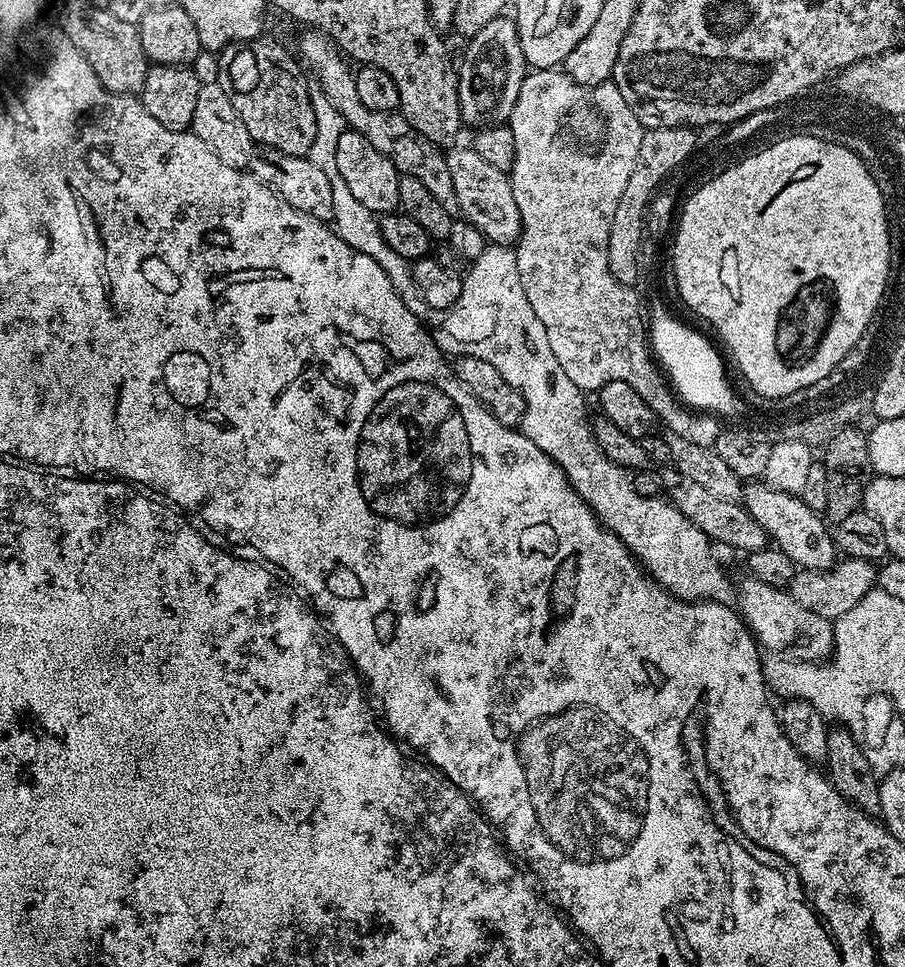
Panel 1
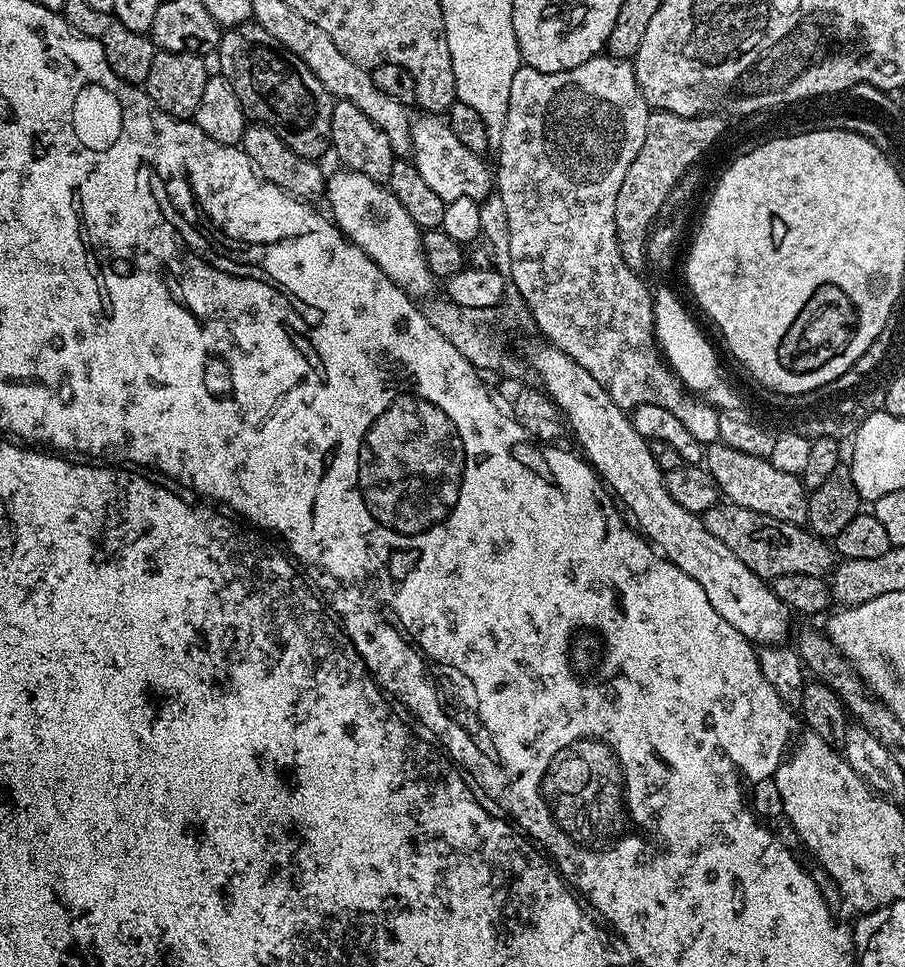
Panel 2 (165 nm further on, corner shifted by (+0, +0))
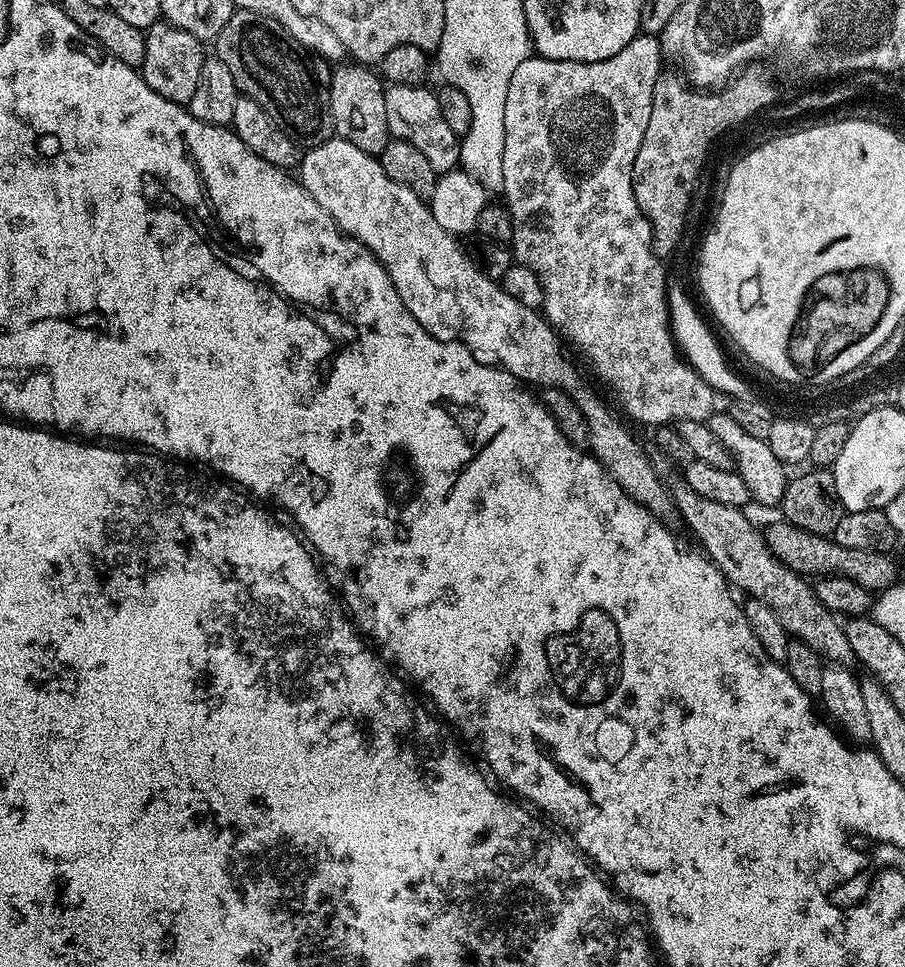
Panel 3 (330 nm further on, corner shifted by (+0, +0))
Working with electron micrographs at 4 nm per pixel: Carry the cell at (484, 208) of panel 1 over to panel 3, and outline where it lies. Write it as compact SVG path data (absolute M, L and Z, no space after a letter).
M389 87L384 94L386 106L386 122L389 133L397 140L405 140L437 174L451 172L460 164L461 145L454 131L450 130L439 110L439 102L435 91L427 92L427 87L398 88Z

